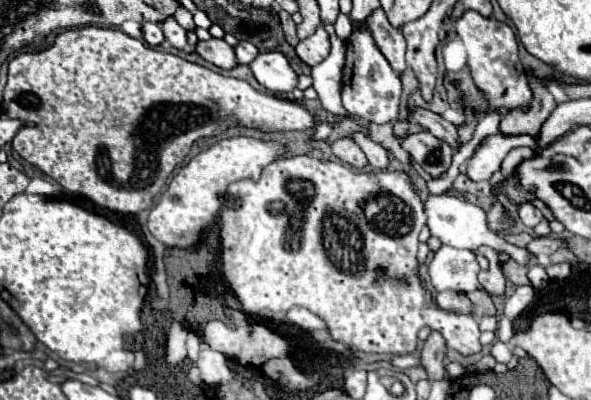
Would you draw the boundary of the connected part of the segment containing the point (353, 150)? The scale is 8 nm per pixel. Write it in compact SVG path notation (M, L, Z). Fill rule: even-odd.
M344 137L344 139L334 141L330 147L332 147L332 153L334 153L340 161L344 161L344 163L350 163L350 165L354 165L354 167L358 167L358 169L362 169L362 167L368 165L368 159L364 157L362 149L360 149L350 137Z

